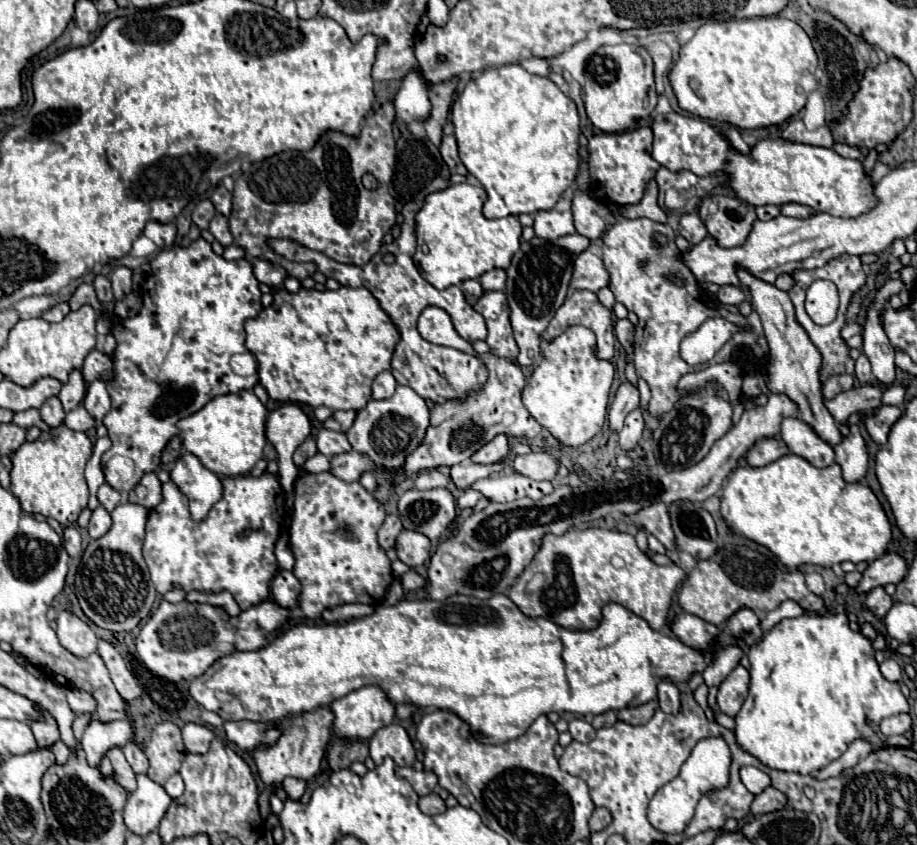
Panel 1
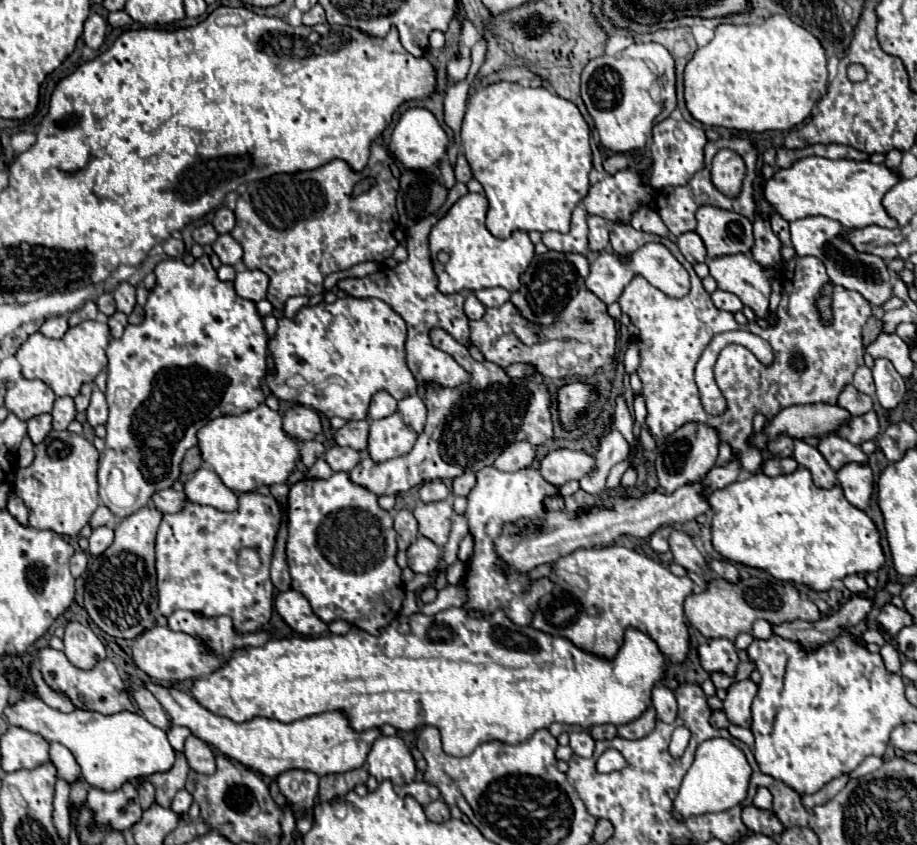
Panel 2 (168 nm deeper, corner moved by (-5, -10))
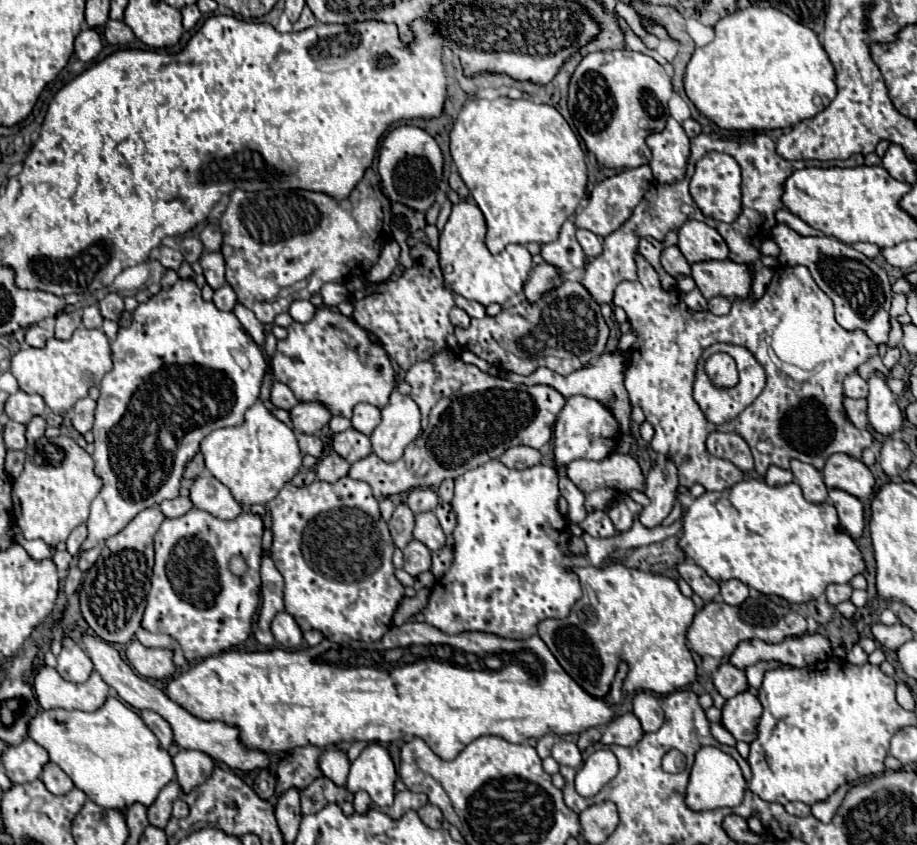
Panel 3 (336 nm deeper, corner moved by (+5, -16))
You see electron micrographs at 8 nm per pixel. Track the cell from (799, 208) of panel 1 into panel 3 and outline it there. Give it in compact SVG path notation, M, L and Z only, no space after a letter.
M778 224L772 230L772 240L780 246L780 264L802 264L810 270L814 282L820 286L820 290L834 302L836 322L848 330L862 330L866 336L876 344L888 342L890 322L888 322L888 310L892 300L892 290L888 282L888 274L868 256L856 252L848 244L828 238L828 236L800 236L786 224Z

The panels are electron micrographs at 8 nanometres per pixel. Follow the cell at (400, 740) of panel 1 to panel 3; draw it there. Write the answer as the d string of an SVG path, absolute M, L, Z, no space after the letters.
M368 744L360 756L350 764L350 772L348 772L348 780L346 780L346 788L348 792L356 794L360 790L368 792L372 802L376 806L390 806L392 800L394 800L394 780L396 780L396 768L394 768L394 762L388 754L386 748L382 748L380 744Z

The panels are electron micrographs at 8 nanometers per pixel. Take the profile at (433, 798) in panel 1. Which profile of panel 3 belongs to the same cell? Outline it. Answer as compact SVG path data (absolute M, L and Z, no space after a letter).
M426 804L418 810L418 816L422 818L422 822L430 828L440 828L442 826L442 810L434 804Z

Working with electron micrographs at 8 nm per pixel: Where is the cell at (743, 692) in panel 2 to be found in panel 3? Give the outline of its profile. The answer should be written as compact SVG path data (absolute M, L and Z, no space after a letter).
M742 692L730 698L722 708L722 726L736 740L744 740L750 744L756 736L758 716L762 716L760 700L750 692Z

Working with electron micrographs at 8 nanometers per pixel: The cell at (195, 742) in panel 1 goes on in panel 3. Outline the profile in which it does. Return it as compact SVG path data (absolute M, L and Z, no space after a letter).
M182 748L172 758L172 762L174 762L174 770L176 770L176 782L184 794L194 790L198 784L204 784L216 768L214 760L200 750Z

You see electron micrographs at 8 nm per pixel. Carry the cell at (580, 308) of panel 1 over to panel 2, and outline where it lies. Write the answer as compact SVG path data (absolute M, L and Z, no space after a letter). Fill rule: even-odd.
M582 288L564 308L558 322L550 328L540 328L526 322L512 302L498 308L486 308L480 320L470 322L472 344L484 354L488 362L508 368L514 362L534 364L536 370L546 378L572 378L572 376L594 376L602 366L614 362L616 354L616 322L606 312L606 304L590 290ZM568 348L568 368L560 364L560 354Z

